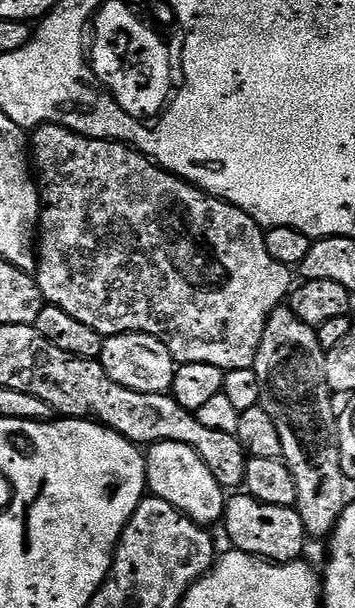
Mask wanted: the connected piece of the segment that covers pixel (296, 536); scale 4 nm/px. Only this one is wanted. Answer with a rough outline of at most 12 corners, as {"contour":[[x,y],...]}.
{"contour":[[232,496],[221,521],[238,552],[280,565],[309,544],[298,509]]}

